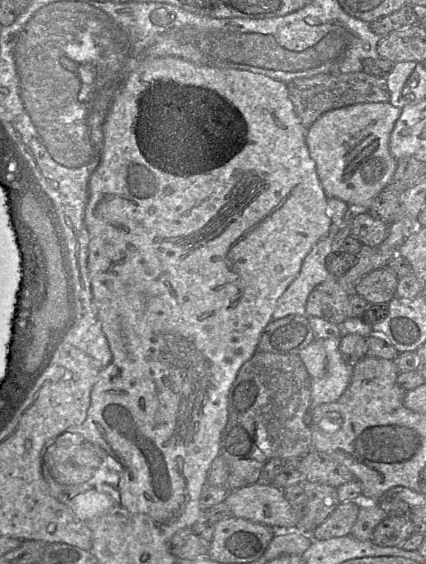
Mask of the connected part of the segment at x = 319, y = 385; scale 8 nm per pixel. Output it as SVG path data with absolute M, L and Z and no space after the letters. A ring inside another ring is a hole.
M340 338L322 340L327 357L326 372L323 377L311 379L311 405L318 405L338 400L350 384L353 364L348 363L339 351Z

